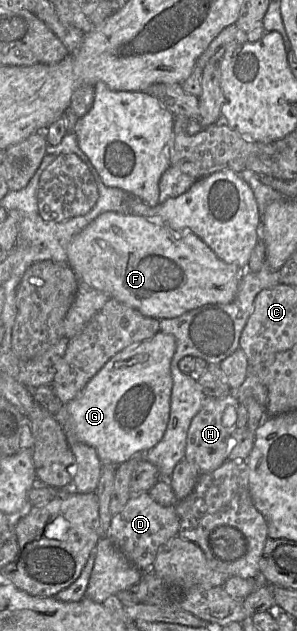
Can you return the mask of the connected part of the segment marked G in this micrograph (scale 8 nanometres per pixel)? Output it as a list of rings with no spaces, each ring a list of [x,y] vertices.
[[[158,331],[151,339],[134,343],[115,354],[83,390],[64,405],[77,440],[93,447],[103,465],[117,467],[134,456],[144,455],[162,439],[170,414],[171,361],[175,351],[175,337]]]

